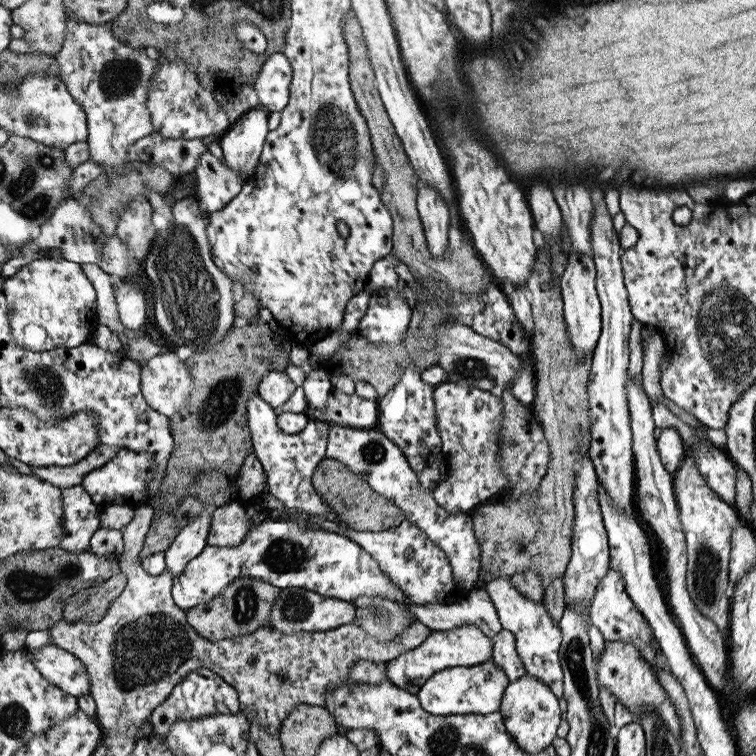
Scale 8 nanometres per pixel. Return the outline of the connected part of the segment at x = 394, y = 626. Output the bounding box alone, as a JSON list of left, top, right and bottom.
[353,596,415,640]

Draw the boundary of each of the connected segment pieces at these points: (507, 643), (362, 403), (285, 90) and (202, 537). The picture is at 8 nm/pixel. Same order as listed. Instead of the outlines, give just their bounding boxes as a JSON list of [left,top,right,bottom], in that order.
[[491,630,527,682],[307,390,379,430],[251,54,291,114],[165,504,217,578]]

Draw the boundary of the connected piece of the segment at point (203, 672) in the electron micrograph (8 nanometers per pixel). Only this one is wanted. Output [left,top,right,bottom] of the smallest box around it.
[147,668,241,736]

